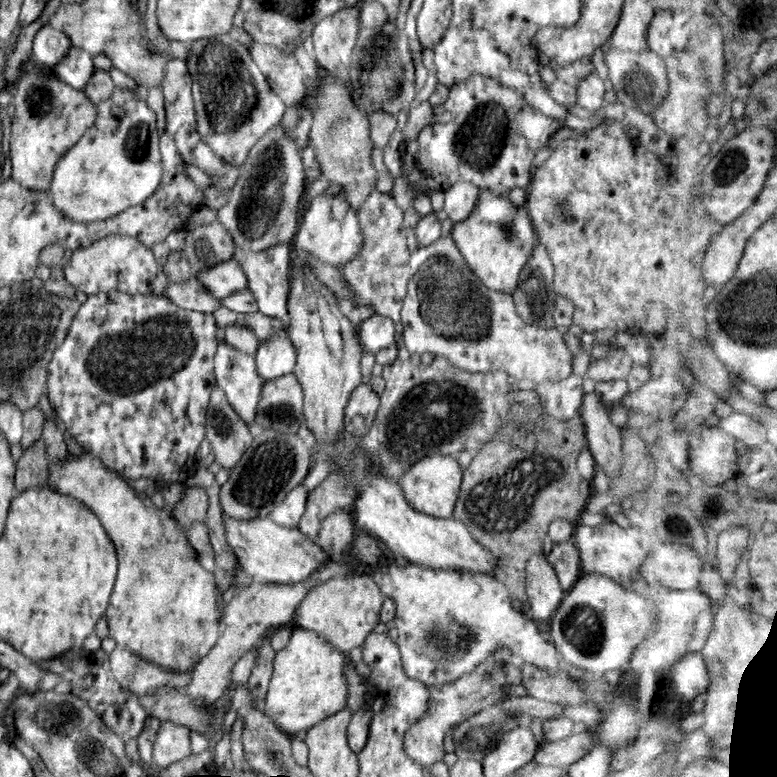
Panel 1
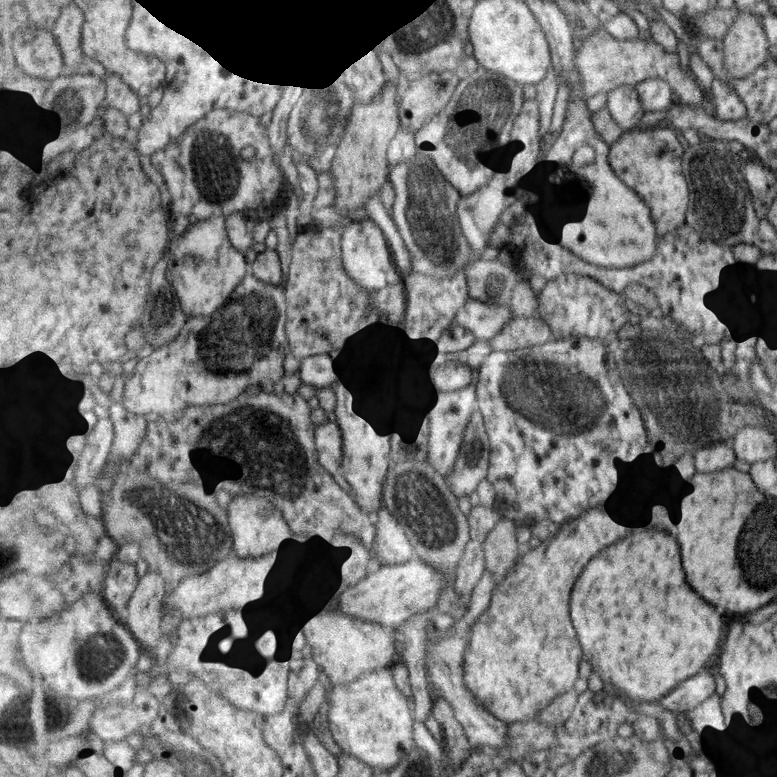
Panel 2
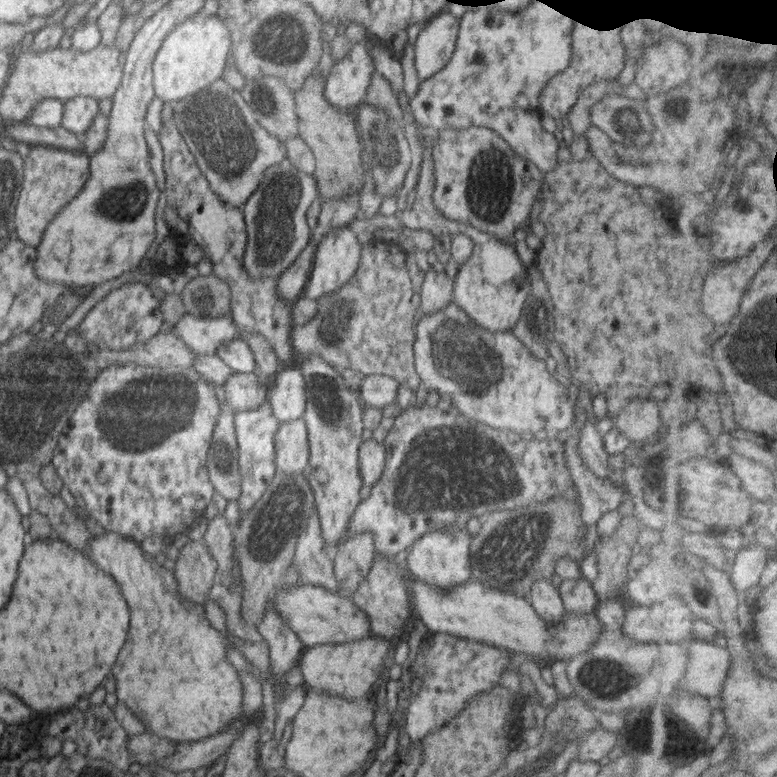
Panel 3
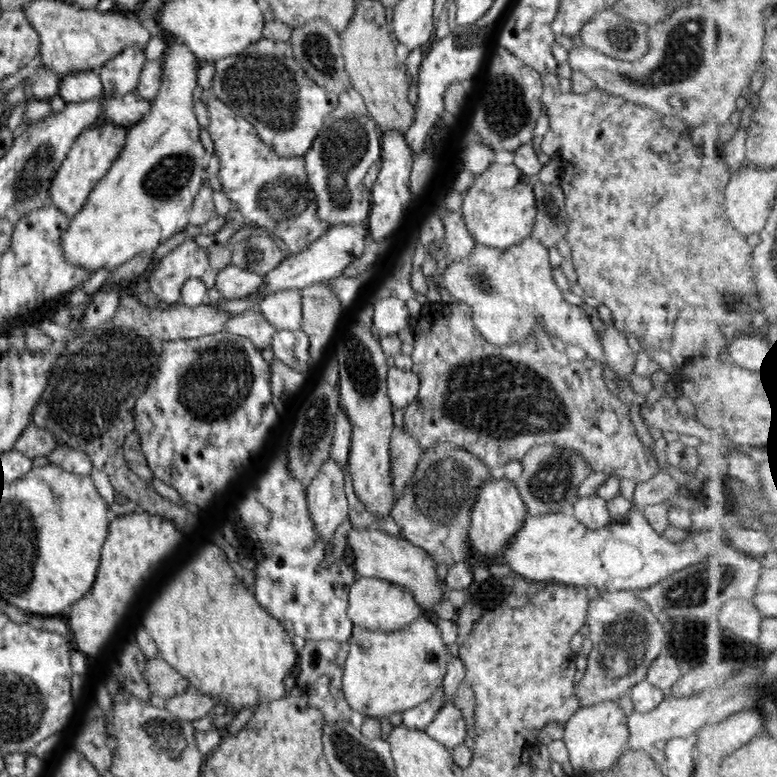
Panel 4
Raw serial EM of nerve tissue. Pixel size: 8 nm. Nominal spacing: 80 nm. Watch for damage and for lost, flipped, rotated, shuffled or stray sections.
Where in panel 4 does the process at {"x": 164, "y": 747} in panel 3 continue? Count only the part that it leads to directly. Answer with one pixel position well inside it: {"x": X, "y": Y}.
{"x": 163, "y": 679}

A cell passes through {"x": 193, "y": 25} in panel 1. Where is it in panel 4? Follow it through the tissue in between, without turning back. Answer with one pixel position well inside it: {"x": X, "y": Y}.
{"x": 213, "y": 25}

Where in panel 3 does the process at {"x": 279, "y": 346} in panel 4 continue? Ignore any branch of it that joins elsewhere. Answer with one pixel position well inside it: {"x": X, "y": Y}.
{"x": 244, "y": 391}

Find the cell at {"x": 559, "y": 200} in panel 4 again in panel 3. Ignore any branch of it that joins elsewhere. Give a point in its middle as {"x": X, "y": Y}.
{"x": 535, "y": 328}

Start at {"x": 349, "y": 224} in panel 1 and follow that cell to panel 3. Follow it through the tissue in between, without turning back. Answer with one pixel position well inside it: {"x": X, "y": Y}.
{"x": 337, "y": 258}

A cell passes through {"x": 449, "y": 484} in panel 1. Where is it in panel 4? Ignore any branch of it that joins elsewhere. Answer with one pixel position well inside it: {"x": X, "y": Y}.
{"x": 499, "y": 513}

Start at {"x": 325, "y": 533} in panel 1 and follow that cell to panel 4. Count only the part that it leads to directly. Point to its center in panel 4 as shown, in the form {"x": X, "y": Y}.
{"x": 406, "y": 451}

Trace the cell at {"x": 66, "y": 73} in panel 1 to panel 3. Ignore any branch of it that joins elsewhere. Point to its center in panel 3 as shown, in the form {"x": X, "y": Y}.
{"x": 78, "y": 114}

